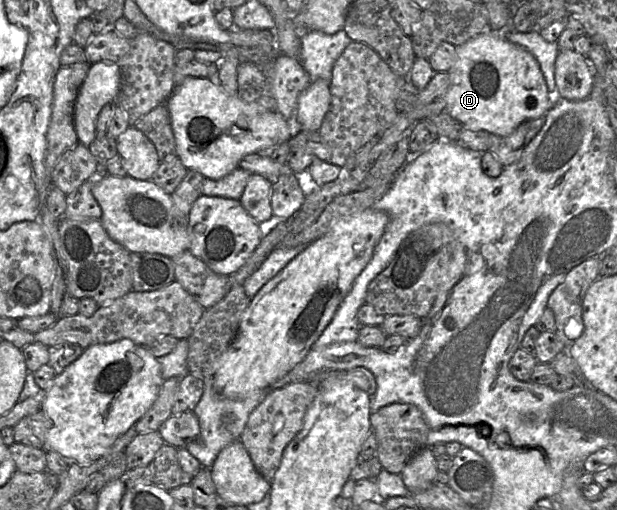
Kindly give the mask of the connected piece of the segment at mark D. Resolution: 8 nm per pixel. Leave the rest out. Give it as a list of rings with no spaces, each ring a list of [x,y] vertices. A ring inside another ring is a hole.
[[[483,32],[456,47],[456,60],[448,73],[451,84],[446,110],[470,131],[508,136],[522,123],[545,117],[561,99],[557,89],[549,92],[540,65],[528,50],[491,32]]]

